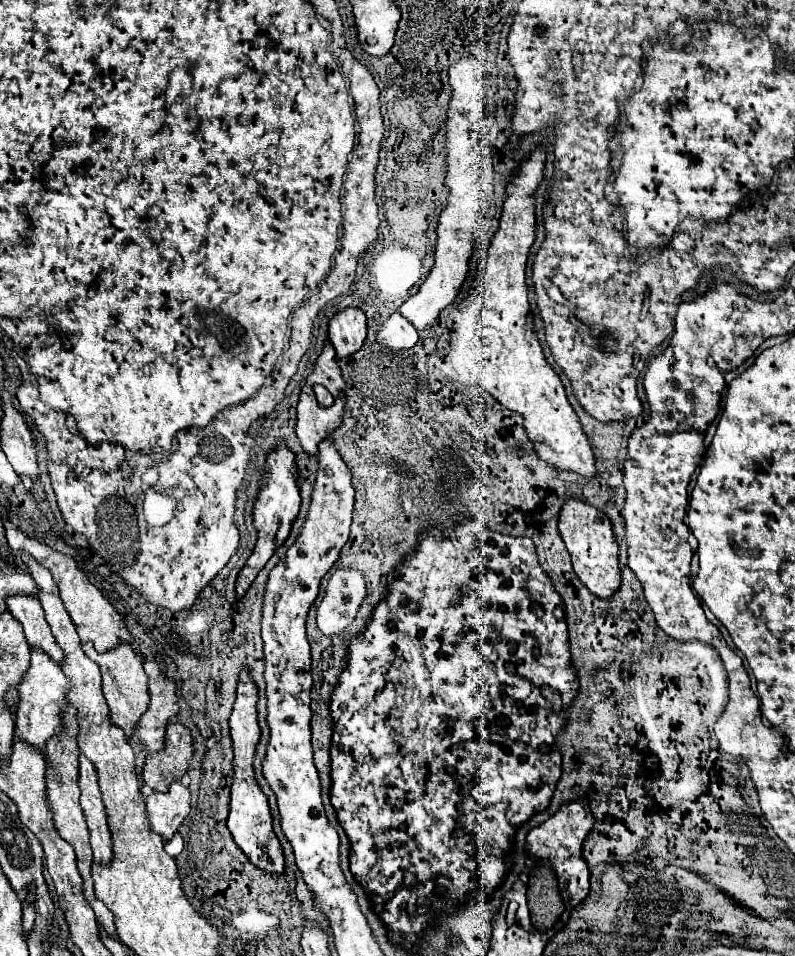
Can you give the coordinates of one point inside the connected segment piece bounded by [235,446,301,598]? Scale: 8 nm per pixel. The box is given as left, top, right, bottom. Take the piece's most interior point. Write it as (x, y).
(277, 506)

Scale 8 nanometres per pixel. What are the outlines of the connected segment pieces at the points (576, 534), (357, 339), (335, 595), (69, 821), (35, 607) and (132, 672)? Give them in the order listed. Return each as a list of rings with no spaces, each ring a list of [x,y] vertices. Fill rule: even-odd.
[[[569,496],[565,498],[563,508],[559,512],[559,532],[571,554],[573,570],[581,578],[581,582],[593,594],[599,594],[599,598],[613,596],[621,584],[621,576],[619,576],[619,564],[617,564],[619,546],[615,542],[609,518],[603,512],[599,512],[593,504]]]
[[[345,308],[329,322],[329,342],[333,344],[337,358],[345,358],[361,350],[367,338],[367,324],[361,310]]]
[[[335,570],[325,598],[317,608],[317,626],[321,634],[343,632],[357,616],[365,598],[365,580],[357,570]]]
[[[73,706],[65,708],[65,730],[57,736],[51,738],[47,742],[47,800],[53,808],[53,822],[57,832],[61,834],[63,840],[67,840],[77,854],[77,866],[79,866],[79,874],[83,878],[83,894],[87,898],[87,902],[91,904],[91,908],[95,910],[97,922],[99,926],[113,938],[117,938],[117,930],[115,930],[115,914],[101,902],[95,898],[95,890],[93,890],[93,878],[91,878],[91,866],[93,866],[93,850],[89,844],[89,830],[87,830],[87,820],[83,816],[83,808],[79,804],[79,746],[77,746],[77,734],[79,734],[79,724],[77,724],[77,710]]]
[[[11,596],[7,598],[7,608],[21,622],[23,634],[31,648],[41,648],[51,660],[57,664],[63,662],[63,650],[57,646],[55,638],[51,636],[49,624],[45,620],[45,612],[37,598],[33,596]]]
[[[125,642],[119,646],[107,650],[103,654],[103,694],[111,710],[111,722],[119,726],[127,736],[133,734],[133,726],[139,720],[139,716],[149,706],[149,694],[147,694],[147,674],[143,670],[143,658],[133,652],[133,648]]]

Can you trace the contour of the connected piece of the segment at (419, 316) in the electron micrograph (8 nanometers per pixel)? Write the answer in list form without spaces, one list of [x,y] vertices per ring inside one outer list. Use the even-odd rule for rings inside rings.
[[[449,154],[451,170],[445,176],[445,184],[449,186],[449,198],[447,206],[441,212],[439,226],[437,226],[437,248],[435,248],[435,264],[423,286],[415,296],[411,296],[401,308],[399,314],[403,314],[419,332],[429,330],[435,320],[439,318],[439,312],[445,310],[457,296],[465,276],[467,276],[467,260],[473,248],[473,226],[479,220],[479,216],[487,208],[487,196],[479,182],[479,168],[481,168],[481,154]]]

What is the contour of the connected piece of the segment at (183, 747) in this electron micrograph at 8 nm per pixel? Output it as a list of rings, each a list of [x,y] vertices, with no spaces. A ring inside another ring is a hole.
[[[169,722],[165,732],[165,750],[147,756],[143,766],[143,782],[155,792],[165,792],[167,786],[183,776],[193,756],[193,740],[185,726]]]

